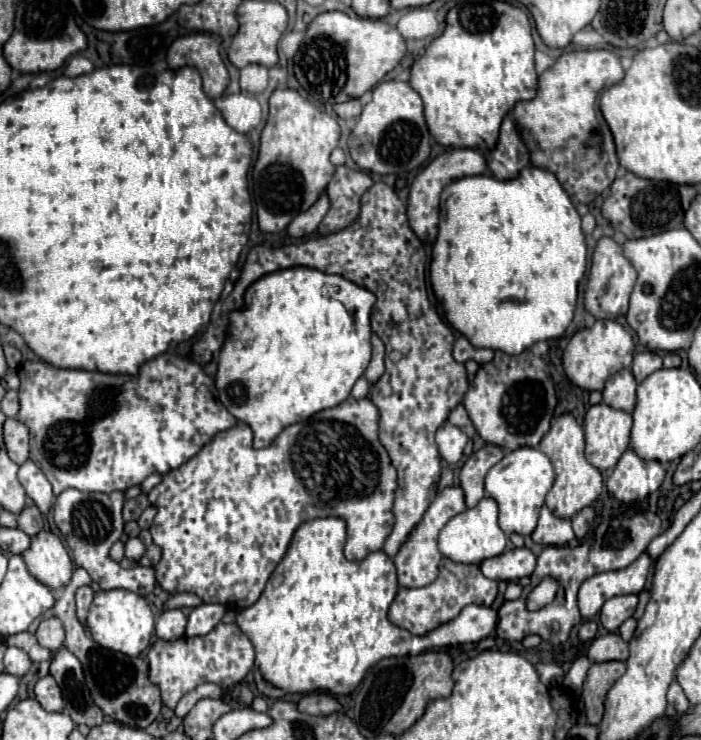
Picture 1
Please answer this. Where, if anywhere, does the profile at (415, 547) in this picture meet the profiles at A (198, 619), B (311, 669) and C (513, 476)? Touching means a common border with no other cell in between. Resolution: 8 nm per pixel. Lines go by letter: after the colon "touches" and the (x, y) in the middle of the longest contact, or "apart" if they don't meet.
A: apart
B: touches (396, 572)
C: apart

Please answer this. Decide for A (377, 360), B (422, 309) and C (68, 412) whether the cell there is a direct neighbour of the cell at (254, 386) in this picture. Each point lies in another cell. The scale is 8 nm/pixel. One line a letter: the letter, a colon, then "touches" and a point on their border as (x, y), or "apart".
A: touches (370, 353)
B: touches (292, 267)
C: touches (225, 407)

